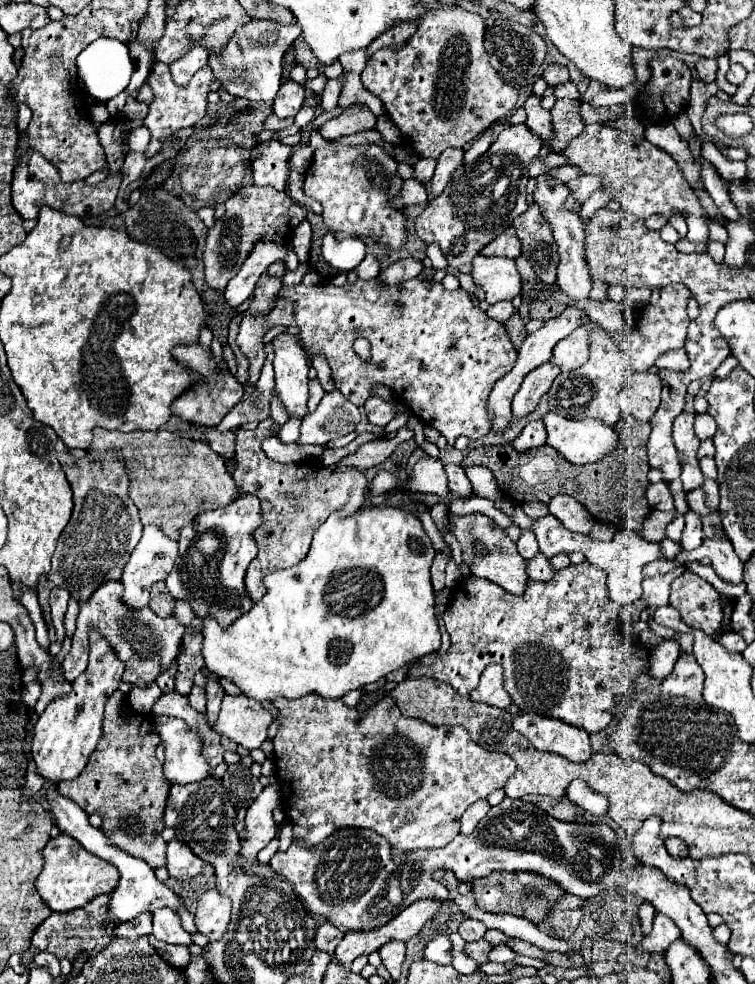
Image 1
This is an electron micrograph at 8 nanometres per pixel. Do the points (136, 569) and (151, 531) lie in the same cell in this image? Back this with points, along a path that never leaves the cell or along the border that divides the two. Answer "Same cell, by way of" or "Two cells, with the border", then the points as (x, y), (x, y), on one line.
Same cell, by way of (143, 550)

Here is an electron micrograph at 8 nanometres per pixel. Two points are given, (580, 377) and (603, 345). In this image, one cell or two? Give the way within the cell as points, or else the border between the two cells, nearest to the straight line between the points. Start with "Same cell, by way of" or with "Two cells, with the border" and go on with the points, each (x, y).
Same cell, by way of (593, 361)

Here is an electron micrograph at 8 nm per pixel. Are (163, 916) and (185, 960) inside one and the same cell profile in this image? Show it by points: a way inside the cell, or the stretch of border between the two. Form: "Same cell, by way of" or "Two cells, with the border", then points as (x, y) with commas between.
Two cells, with the border (152, 935), (155, 936), (157, 940), (166, 942), (167, 944), (183, 945), (188, 947)

